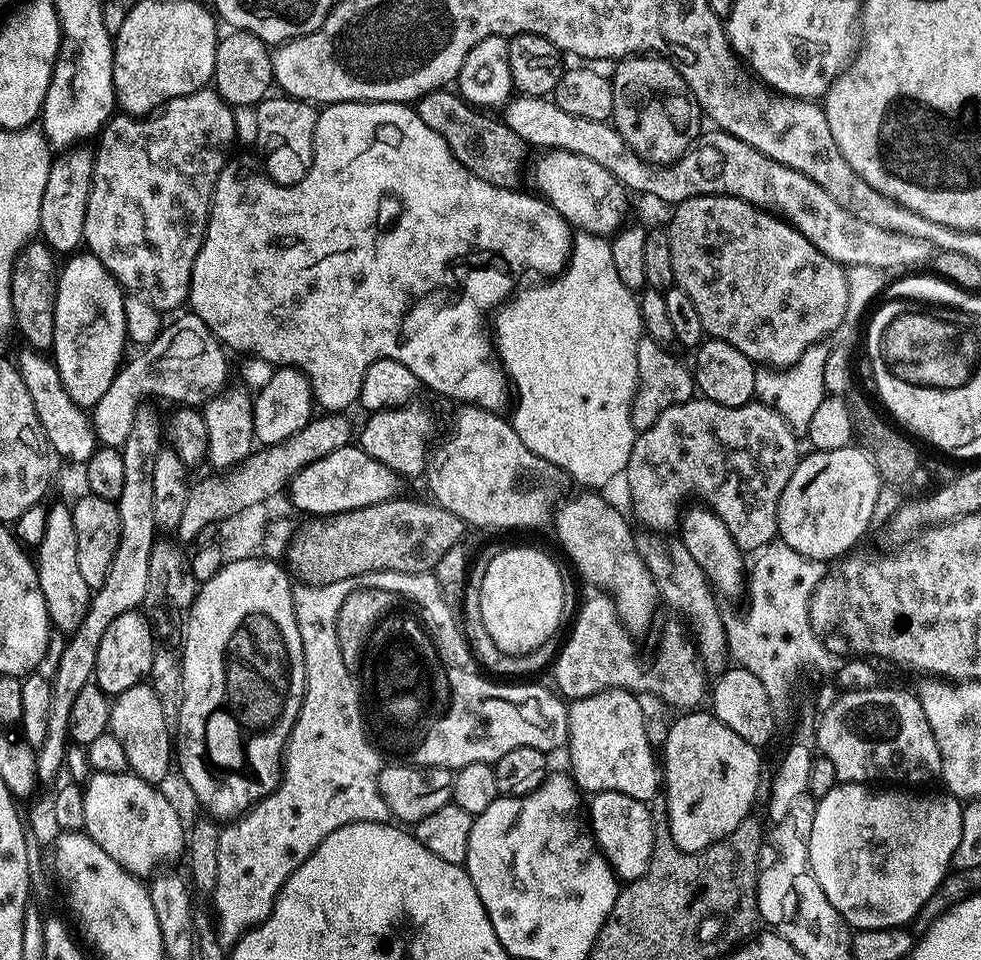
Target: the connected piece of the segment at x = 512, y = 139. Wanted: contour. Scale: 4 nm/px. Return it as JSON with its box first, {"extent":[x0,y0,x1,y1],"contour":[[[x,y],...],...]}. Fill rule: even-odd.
{"extent":[414,90,526,190],"contour":[[[437,90],[428,92],[419,100],[415,101],[414,107],[418,118],[422,118],[422,122],[426,122],[426,126],[430,126],[430,130],[434,130],[440,135],[442,143],[450,146],[454,158],[458,158],[458,162],[462,162],[462,166],[466,170],[470,170],[473,176],[477,176],[480,181],[485,184],[492,184],[498,190],[512,190],[517,187],[516,184],[520,180],[520,171],[524,168],[524,151],[526,145],[522,138],[518,138],[518,134],[514,134],[514,130],[510,130],[510,126],[506,126],[503,119],[496,120],[487,111],[481,110],[479,107],[473,106],[464,99],[463,96],[452,90]]]}

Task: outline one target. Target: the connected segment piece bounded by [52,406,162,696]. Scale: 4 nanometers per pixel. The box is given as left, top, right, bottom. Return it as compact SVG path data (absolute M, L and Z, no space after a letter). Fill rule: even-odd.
M140 406L136 409L129 436L122 447L122 466L126 466L126 483L122 486L122 494L118 501L120 510L120 541L114 554L114 562L106 574L106 582L95 589L88 601L88 610L84 621L69 637L59 659L58 672L52 679L52 691L56 696L60 692L72 692L72 688L60 688L58 680L80 680L86 686L93 679L98 658L98 642L102 642L102 634L106 634L106 626L124 614L141 607L146 594L146 582L149 577L151 552L154 547L158 525L154 516L154 458L160 453L160 420L152 408Z

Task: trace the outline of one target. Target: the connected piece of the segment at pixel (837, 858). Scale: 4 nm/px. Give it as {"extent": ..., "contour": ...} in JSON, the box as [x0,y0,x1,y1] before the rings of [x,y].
{"extent":[808,782,964,929],"contour":[[[840,782],[837,783],[826,795],[819,797],[816,813],[814,814],[814,830],[810,830],[808,839],[808,849],[810,850],[810,866],[814,878],[818,878],[818,886],[826,894],[828,901],[842,914],[845,924],[853,929],[862,928],[898,928],[901,926],[911,925],[911,920],[921,915],[925,908],[927,900],[934,894],[940,883],[950,871],[952,864],[952,855],[962,838],[962,818],[964,809],[961,801],[957,797],[949,794],[947,791],[928,792],[925,796],[919,796],[916,792],[899,792],[899,787],[892,786],[887,792],[884,786],[869,786],[864,782]]]}

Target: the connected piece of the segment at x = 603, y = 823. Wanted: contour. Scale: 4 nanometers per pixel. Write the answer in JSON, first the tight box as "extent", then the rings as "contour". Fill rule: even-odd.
{"extent":[588,792,654,881],"contour":[[[597,792],[591,797],[588,812],[592,815],[590,830],[601,852],[621,881],[637,880],[646,872],[654,850],[652,810],[645,801],[621,792]]]}

